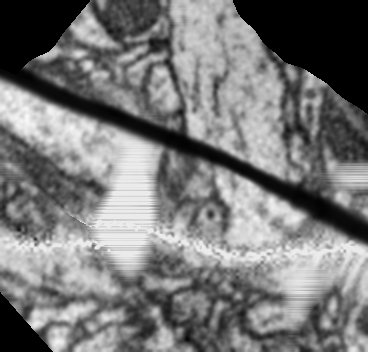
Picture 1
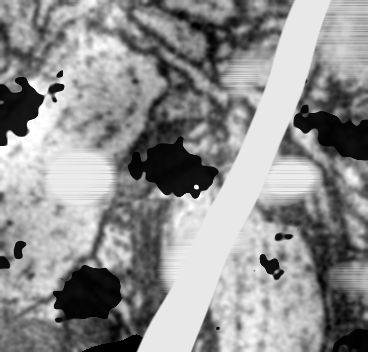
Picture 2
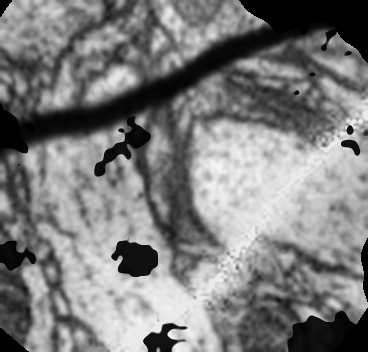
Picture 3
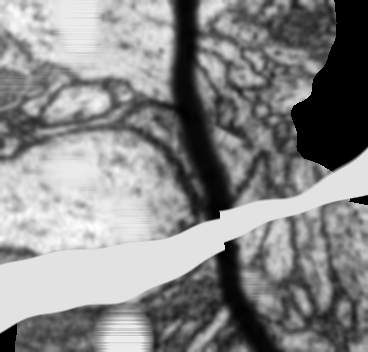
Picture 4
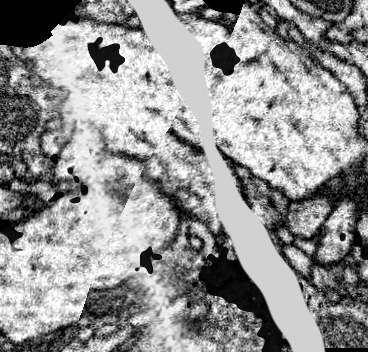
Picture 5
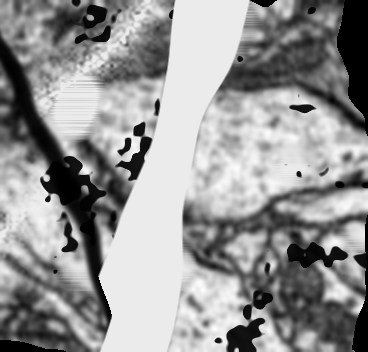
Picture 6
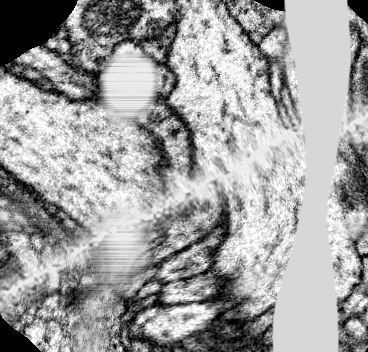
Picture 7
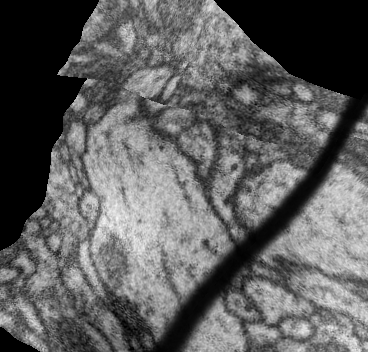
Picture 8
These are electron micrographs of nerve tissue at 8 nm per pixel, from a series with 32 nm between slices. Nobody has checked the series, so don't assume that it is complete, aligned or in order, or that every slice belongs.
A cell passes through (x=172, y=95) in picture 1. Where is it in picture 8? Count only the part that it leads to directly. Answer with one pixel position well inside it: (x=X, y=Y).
(x=270, y=298)

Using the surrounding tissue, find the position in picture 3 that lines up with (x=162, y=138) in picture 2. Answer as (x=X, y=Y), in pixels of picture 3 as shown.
(x=156, y=161)

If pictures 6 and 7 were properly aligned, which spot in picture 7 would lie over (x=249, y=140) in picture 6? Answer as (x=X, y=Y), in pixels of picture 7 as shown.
(x=58, y=147)

